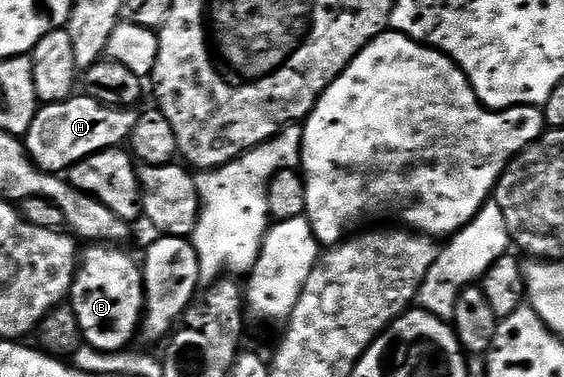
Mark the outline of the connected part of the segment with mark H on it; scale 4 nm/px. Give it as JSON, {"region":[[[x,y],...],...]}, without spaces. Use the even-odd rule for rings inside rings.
{"region":[[[75,94],[64,102],[42,104],[26,131],[26,152],[40,170],[66,174],[92,154],[125,145],[138,118],[139,113],[134,108],[113,108],[88,94]]]}

